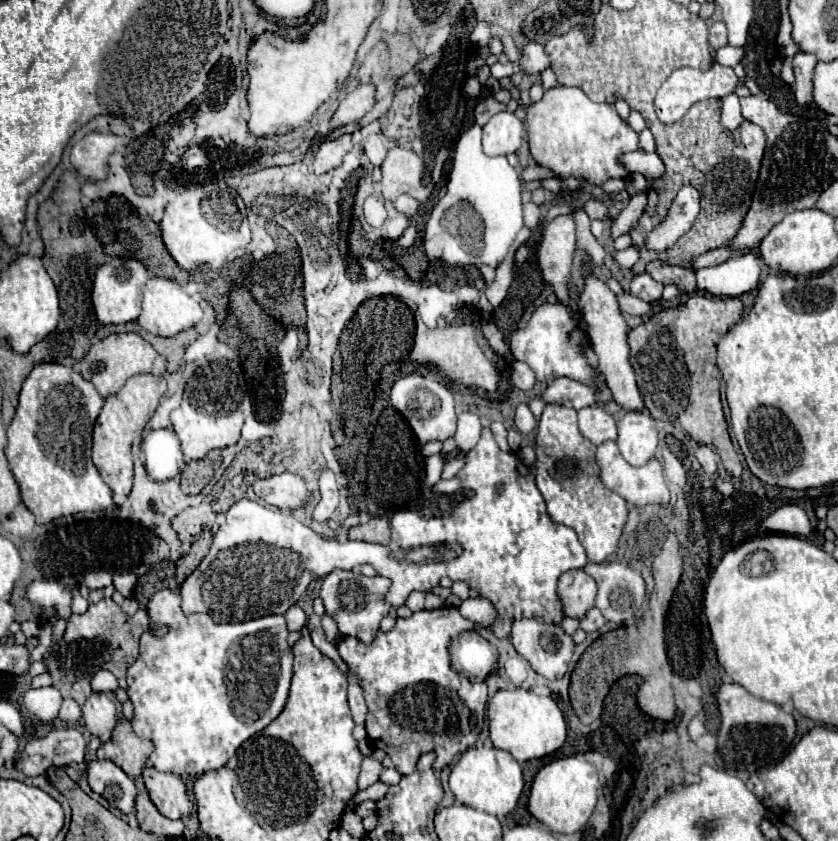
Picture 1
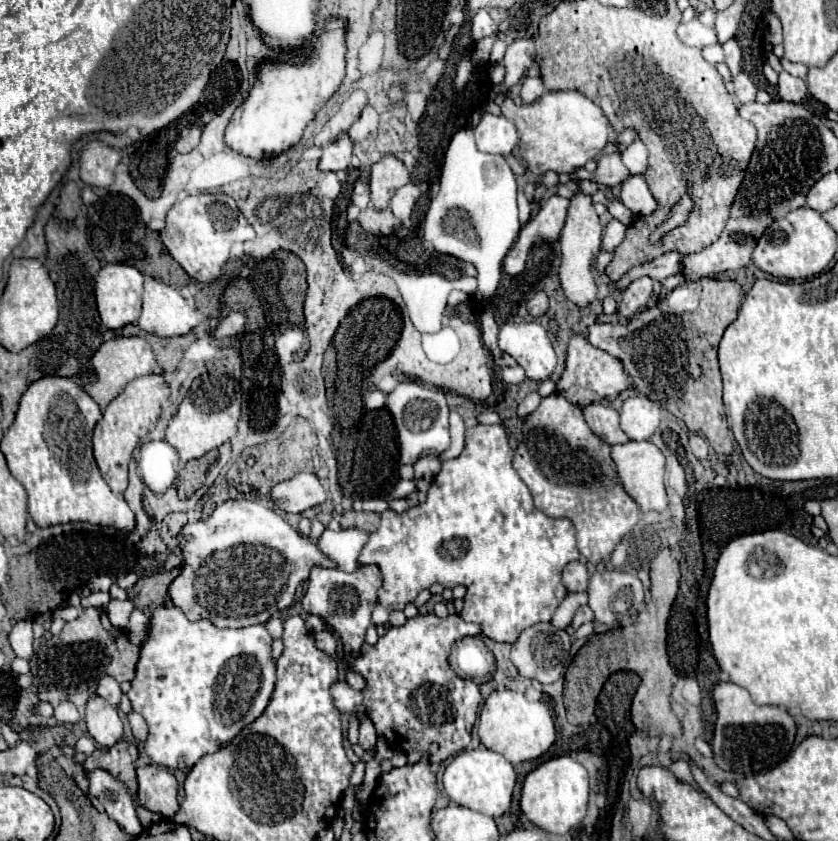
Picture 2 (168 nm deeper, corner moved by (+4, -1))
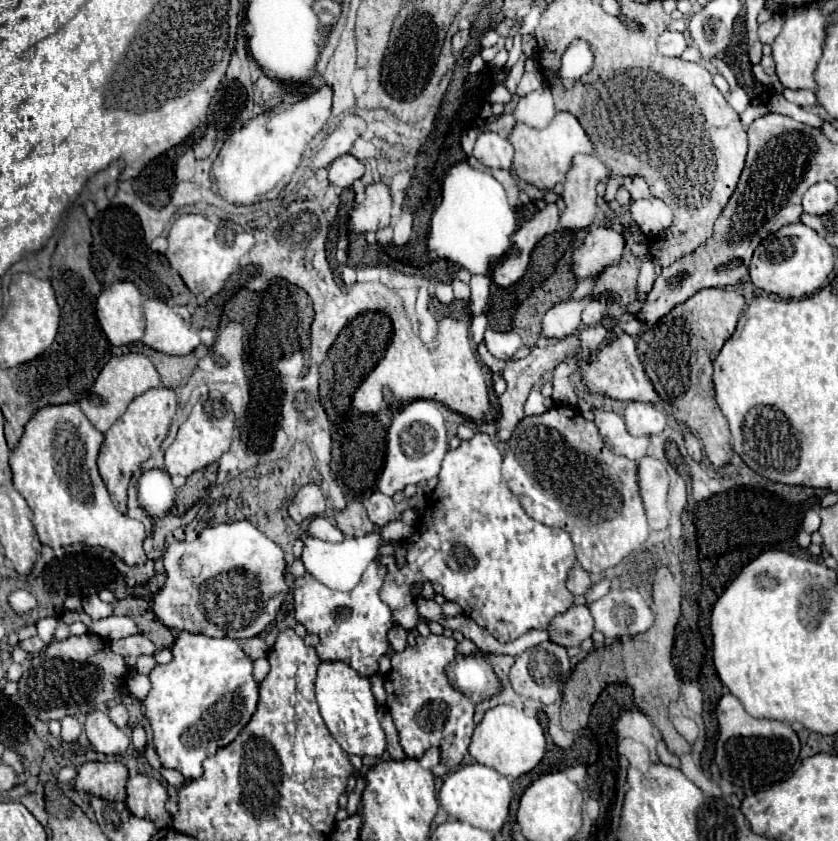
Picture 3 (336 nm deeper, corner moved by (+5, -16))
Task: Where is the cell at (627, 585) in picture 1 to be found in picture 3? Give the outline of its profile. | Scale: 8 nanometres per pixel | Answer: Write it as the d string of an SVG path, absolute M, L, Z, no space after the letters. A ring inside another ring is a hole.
M613 590L605 598L595 600L589 610L595 618L595 630L611 640L635 636L653 626L653 612L635 590Z

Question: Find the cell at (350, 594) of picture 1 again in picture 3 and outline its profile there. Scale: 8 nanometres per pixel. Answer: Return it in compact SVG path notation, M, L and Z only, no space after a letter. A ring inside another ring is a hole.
M373 560L369 568L363 572L361 582L349 592L329 590L313 576L303 576L295 580L293 584L295 618L307 628L307 632L319 636L321 642L315 648L321 660L347 662L363 676L371 676L379 670L379 658L389 652L387 630L395 624L389 606L379 600L379 590L383 586L385 574L387 568Z

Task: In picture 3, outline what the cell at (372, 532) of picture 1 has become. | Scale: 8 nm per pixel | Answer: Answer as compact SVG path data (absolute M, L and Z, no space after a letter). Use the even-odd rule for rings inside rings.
M351 500L345 510L335 514L335 520L345 536L365 536L373 528L373 522L367 518L361 500Z

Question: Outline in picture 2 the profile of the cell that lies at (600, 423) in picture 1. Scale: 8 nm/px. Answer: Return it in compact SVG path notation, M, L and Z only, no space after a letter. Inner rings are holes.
M590 403L582 409L584 419L594 435L602 437L606 443L626 443L630 441L628 435L618 425L618 411L612 407L606 407L602 403Z

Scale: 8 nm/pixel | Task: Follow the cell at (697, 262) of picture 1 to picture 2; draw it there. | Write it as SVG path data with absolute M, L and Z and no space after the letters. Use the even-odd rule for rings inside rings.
M670 251L670 253L664 253L662 257L654 259L652 263L646 263L646 265L640 265L640 267L636 267L636 269L630 269L630 271L616 283L616 287L618 287L618 289L626 289L630 281L634 281L634 279L638 279L638 277L642 277L642 275L648 275L648 277L652 277L652 279L656 279L656 281L664 281L666 277L678 275L680 271L682 271L682 255Z

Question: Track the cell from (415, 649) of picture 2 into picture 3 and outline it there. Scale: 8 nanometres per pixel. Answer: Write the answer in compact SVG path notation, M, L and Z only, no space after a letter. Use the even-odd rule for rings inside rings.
M429 634L427 638L417 636L415 646L407 646L403 652L393 654L391 674L385 680L387 706L399 730L405 754L409 758L421 758L429 746L437 746L441 748L441 762L445 772L451 772L461 764L475 728L473 702L457 692L445 674L445 668L457 656L455 646L457 642L453 638L435 634Z

